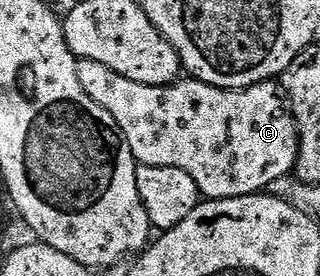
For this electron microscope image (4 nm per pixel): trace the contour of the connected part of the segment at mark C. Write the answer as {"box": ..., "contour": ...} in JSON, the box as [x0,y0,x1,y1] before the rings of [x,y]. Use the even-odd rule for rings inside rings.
{"box":[76,60,297,199],"contour":[[[78,60],[76,68],[76,84],[80,92],[86,98],[96,101],[100,106],[105,107],[111,113],[114,126],[119,130],[120,136],[127,139],[127,149],[134,162],[151,165],[153,167],[175,167],[179,171],[187,171],[191,179],[195,179],[198,194],[205,199],[216,199],[218,197],[246,197],[249,193],[260,193],[270,188],[272,181],[285,177],[294,172],[297,164],[297,125],[293,121],[293,115],[287,108],[286,98],[276,89],[272,80],[258,82],[257,85],[248,85],[245,89],[220,89],[214,85],[208,85],[196,79],[177,79],[172,83],[147,84],[135,83],[107,67],[103,67],[94,61]]]}

